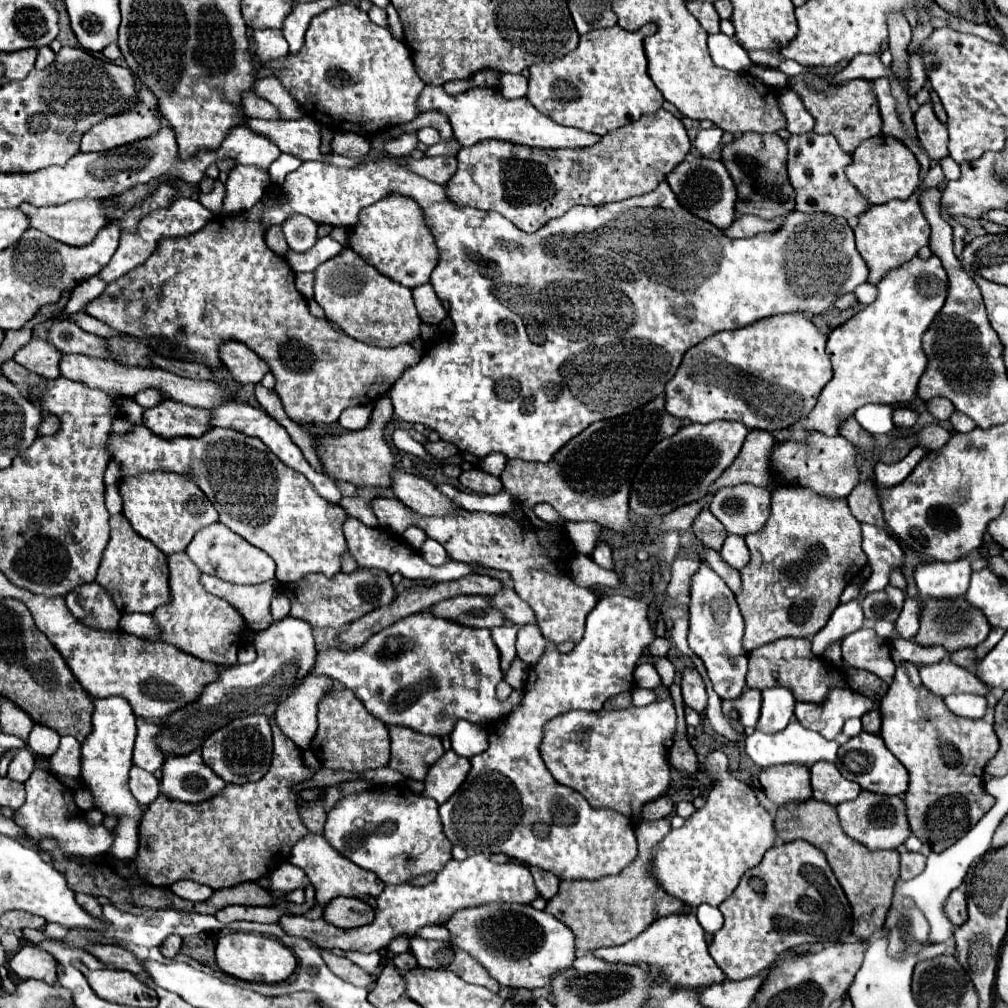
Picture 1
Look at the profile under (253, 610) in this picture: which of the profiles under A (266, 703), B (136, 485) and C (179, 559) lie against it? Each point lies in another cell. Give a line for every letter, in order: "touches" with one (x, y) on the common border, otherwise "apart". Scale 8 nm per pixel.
A: touches (263, 630)
B: apart
C: touches (223, 599)

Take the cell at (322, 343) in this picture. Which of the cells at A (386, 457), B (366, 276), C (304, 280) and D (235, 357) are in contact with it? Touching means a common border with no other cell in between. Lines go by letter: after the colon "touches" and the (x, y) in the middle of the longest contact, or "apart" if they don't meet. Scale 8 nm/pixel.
A: touches (378, 397)
B: touches (370, 343)
C: touches (298, 289)
D: touches (246, 346)

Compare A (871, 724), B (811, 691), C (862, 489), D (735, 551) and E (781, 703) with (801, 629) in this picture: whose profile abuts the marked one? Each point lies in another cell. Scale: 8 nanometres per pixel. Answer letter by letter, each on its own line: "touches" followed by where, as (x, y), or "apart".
A: apart
B: touches (779, 638)
C: touches (851, 512)
D: touches (749, 554)
E: apart

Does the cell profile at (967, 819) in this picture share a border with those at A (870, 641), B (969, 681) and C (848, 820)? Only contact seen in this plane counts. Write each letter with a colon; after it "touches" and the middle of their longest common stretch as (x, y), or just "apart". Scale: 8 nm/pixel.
A: touches (894, 674)
B: touches (926, 687)
C: touches (906, 815)

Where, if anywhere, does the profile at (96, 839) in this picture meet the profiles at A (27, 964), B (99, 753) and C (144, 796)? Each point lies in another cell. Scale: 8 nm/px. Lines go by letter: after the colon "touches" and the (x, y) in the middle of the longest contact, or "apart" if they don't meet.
A: apart
B: touches (112, 841)
C: apart

